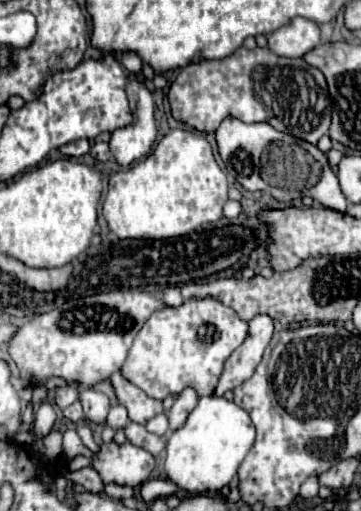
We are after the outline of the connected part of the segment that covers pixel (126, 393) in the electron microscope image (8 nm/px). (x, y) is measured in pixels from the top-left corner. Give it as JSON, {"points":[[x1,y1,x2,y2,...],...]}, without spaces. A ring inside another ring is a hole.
{"points":[[116,371,114,375,110,375,110,383,114,387,118,403,128,409,128,417,134,423,146,425,152,417,156,417,158,413,164,411,160,399,148,397,142,389,138,389,136,385,132,385,120,371]]}

